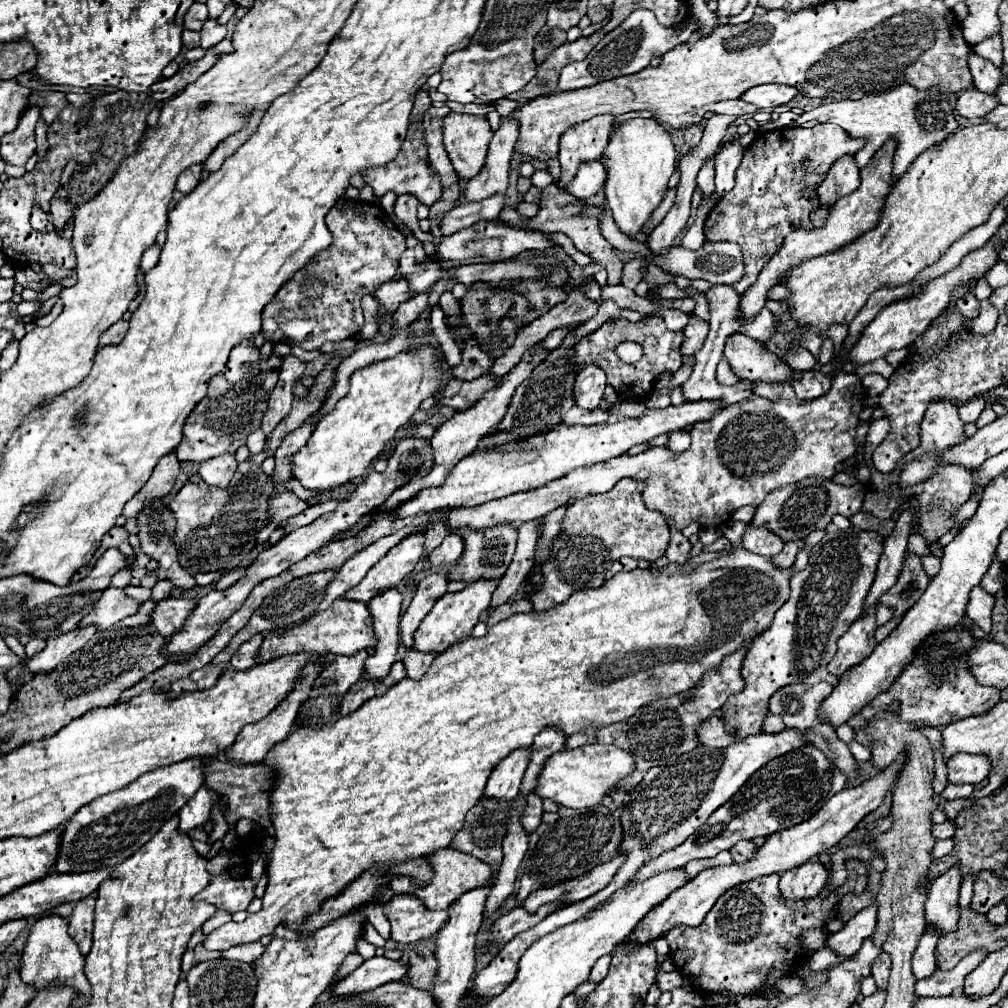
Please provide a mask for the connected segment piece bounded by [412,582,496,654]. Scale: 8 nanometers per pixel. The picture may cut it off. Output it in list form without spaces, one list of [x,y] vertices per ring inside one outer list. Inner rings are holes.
[[[478,582],[478,584],[468,584],[462,592],[456,594],[444,594],[428,612],[428,616],[422,620],[418,630],[414,632],[414,650],[418,652],[430,652],[430,654],[440,654],[448,650],[452,644],[460,642],[462,638],[470,636],[474,624],[480,620],[480,616],[488,610],[490,596],[496,590],[496,584],[488,582]]]

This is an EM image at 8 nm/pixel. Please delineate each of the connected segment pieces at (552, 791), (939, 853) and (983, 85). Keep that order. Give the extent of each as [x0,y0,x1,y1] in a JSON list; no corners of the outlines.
[[536,744,636,808],[932,838,953,859],[968,46,1002,94]]

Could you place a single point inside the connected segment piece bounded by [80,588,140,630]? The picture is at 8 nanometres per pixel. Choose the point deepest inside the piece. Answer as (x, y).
(115, 604)

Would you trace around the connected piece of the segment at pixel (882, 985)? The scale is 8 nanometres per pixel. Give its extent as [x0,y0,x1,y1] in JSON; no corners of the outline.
[872,952,890,990]

